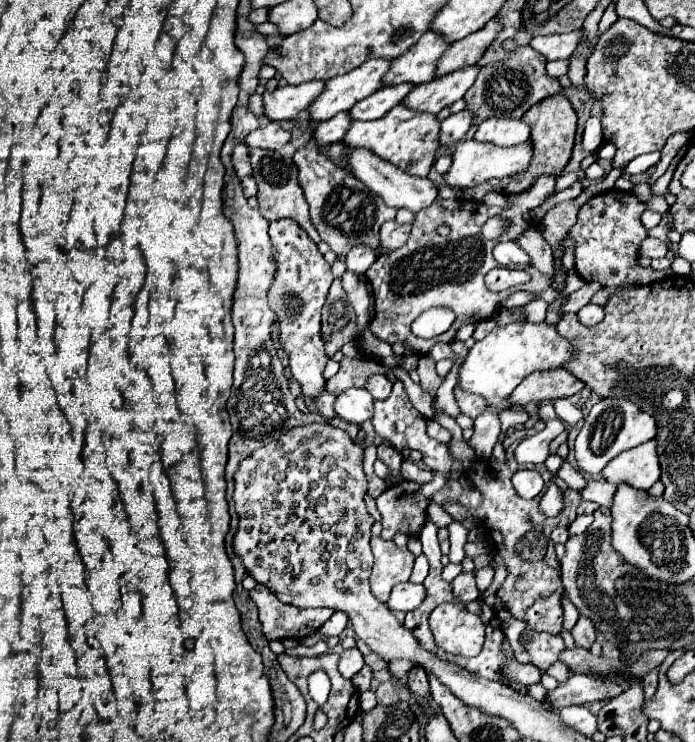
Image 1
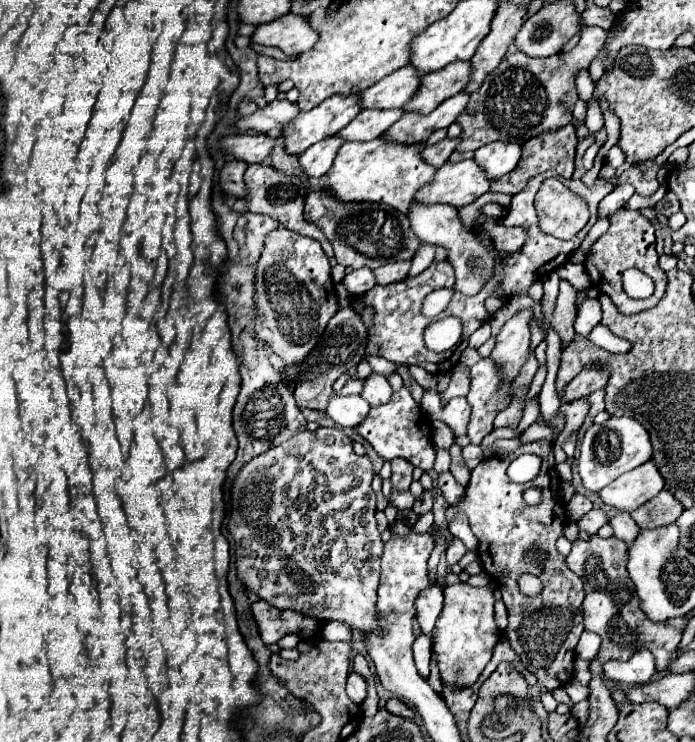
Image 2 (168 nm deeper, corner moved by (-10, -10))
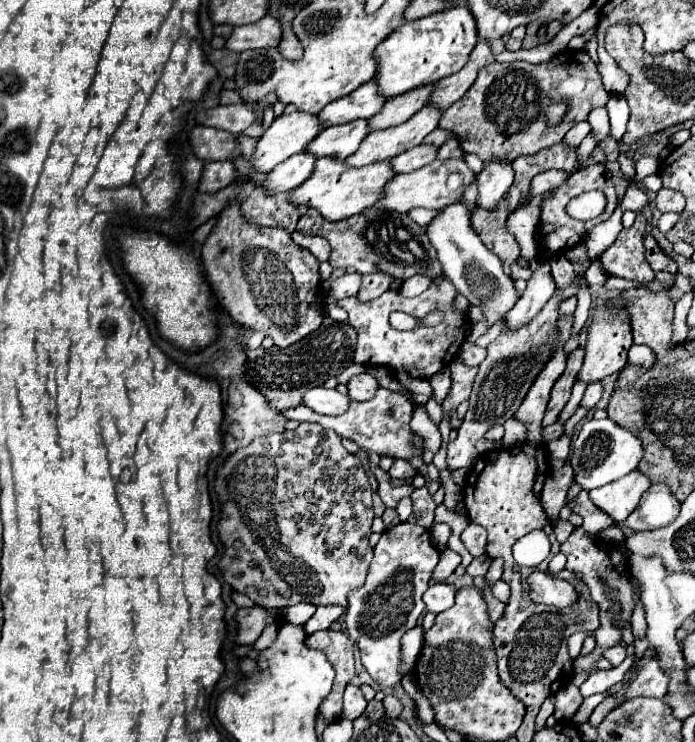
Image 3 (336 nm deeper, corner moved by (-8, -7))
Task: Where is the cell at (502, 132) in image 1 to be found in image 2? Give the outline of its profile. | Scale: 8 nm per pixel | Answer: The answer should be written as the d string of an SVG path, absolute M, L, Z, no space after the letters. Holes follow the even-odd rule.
M492 142L484 148L476 150L476 164L482 168L486 178L490 182L502 178L504 174L512 172L520 160L522 146L520 144L508 144L508 142Z

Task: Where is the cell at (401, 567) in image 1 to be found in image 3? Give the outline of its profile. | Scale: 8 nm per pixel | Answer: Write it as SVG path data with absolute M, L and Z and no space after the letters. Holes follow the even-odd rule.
M398 523L382 533L374 547L374 559L366 583L348 595L344 625L352 641L360 647L362 665L382 687L398 687L402 681L402 635L412 629L424 611L422 595L428 589L432 571L438 565L438 549L430 541L430 531Z

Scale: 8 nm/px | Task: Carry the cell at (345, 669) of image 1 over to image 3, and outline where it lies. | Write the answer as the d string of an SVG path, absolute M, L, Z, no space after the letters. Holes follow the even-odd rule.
M348 685L344 691L344 709L342 709L342 717L346 719L356 719L362 711L366 709L366 699L360 691L358 685Z

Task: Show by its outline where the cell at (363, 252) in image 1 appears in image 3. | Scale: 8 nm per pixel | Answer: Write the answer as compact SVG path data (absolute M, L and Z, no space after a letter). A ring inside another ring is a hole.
M344 273L342 277L338 277L338 279L332 283L330 293L332 293L336 299L344 299L344 297L356 295L360 287L362 287L362 275L360 275L360 273Z

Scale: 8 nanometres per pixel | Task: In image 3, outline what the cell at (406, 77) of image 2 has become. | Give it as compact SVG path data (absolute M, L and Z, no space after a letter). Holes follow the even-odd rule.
M368 81L366 85L358 87L350 95L328 103L318 113L318 117L324 127L348 123L354 119L370 119L374 113L378 113L378 109L382 109L384 101L388 101L388 97L380 97L378 83Z

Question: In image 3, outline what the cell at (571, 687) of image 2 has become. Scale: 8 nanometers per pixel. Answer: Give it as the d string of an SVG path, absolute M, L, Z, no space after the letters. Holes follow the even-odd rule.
M635 655L627 656L620 665L610 669L610 671L598 671L594 675L590 675L582 685L580 685L580 693L582 697L590 697L596 693L604 693L610 687L614 687L616 683L622 681L625 673L631 668L635 660Z

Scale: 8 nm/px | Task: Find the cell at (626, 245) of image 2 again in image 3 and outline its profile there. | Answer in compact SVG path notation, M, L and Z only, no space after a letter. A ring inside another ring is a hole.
M638 213L634 225L630 229L622 229L616 241L600 255L600 261L608 275L630 279L634 283L654 281L656 273L650 269L650 263L644 255L646 225L646 217Z

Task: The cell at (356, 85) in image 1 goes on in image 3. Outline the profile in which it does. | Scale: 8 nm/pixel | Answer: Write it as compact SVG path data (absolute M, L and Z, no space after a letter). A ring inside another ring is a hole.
M294 111L290 115L280 115L272 121L266 133L260 137L254 153L258 171L272 171L278 163L294 153L300 153L324 131L318 115Z

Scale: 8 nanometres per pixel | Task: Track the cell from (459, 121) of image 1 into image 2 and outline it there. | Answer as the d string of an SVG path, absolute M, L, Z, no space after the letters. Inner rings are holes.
M444 138L444 140L440 140L440 142L432 144L432 146L424 146L422 152L420 152L420 158L422 158L426 164L430 164L430 166L440 168L440 166L450 158L450 154L456 150L458 142L460 142L460 140Z

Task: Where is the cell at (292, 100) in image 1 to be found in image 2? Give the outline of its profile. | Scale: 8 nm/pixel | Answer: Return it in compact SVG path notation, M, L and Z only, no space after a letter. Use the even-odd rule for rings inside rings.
M274 100L272 104L256 110L254 114L248 116L240 116L234 124L240 130L256 130L256 132L270 132L270 130L280 130L284 128L284 124L288 124L288 120L292 120L292 116L296 116L298 104L290 104L288 100Z

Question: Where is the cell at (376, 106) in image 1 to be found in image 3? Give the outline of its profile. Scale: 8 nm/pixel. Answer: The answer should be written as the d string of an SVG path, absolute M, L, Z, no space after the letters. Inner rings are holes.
M350 121L346 125L334 125L324 129L308 147L306 151L312 151L316 157L332 155L338 159L346 159L352 155L358 145L364 141L364 137L370 133L368 121Z

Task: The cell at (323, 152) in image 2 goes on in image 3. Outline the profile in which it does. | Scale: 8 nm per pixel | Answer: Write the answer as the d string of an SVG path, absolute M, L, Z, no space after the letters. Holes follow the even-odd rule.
M302 151L302 153L296 153L294 157L288 157L286 161L282 161L282 165L276 165L272 169L270 177L266 179L266 189L274 193L292 191L298 185L302 185L306 177L310 177L314 165L316 165L316 159L312 157L310 151Z

